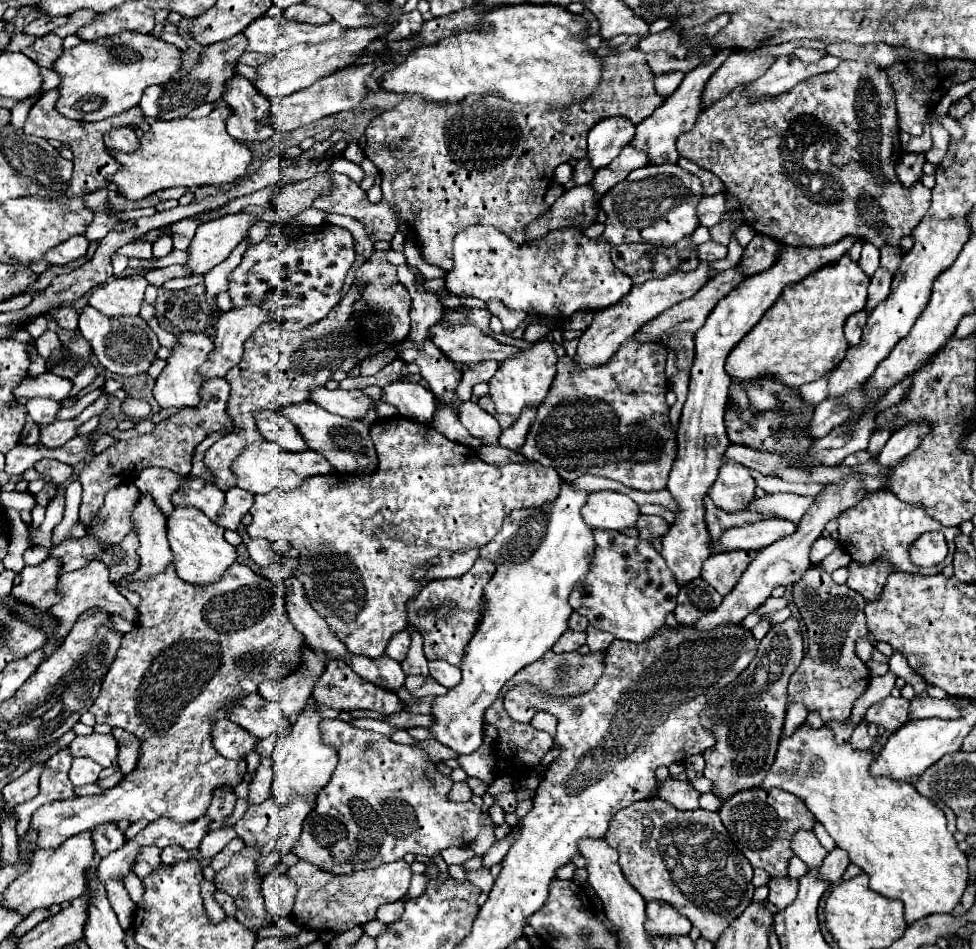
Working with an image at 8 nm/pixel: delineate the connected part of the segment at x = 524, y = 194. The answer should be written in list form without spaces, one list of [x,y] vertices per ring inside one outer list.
[[[630,49],[604,57],[600,87],[592,95],[578,99],[568,107],[548,107],[548,103],[520,105],[508,103],[496,95],[468,95],[468,99],[460,103],[424,103],[420,95],[410,95],[394,109],[374,117],[374,121],[366,127],[364,155],[374,161],[382,173],[384,201],[388,205],[398,205],[400,219],[416,231],[416,245],[424,261],[440,265],[442,269],[452,269],[450,239],[456,231],[464,231],[464,227],[480,223],[506,231],[514,243],[522,243],[524,227],[546,211],[544,193],[554,181],[554,169],[560,163],[582,159],[586,155],[586,137],[596,121],[622,115],[638,125],[652,115],[662,101],[664,99],[654,91],[654,73],[646,63],[646,55]]]

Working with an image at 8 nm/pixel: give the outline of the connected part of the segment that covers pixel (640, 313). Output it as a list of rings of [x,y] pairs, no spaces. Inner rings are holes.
[[[700,263],[698,269],[692,273],[674,271],[664,279],[652,279],[642,285],[632,285],[626,299],[620,299],[620,303],[596,313],[590,329],[580,337],[580,345],[578,345],[578,351],[572,357],[572,361],[576,363],[576,367],[598,367],[598,365],[608,363],[608,359],[612,359],[612,355],[618,351],[618,347],[628,337],[632,337],[644,323],[648,323],[648,319],[654,319],[656,315],[664,313],[668,307],[672,307],[684,299],[690,299],[696,291],[700,291],[700,287],[706,283],[706,279],[708,279],[708,263]]]

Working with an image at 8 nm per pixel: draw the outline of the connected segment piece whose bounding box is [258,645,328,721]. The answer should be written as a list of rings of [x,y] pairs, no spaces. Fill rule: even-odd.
[[[304,645],[304,659],[296,673],[284,679],[268,679],[260,683],[258,693],[268,701],[276,701],[282,707],[284,715],[290,721],[294,721],[300,715],[300,711],[304,711],[304,707],[308,705],[312,687],[316,685],[316,679],[322,675],[326,661],[326,655],[316,655],[310,647]]]

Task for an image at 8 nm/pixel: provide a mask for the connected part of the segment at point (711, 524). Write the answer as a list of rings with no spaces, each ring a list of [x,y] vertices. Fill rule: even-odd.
[[[708,495],[704,497],[704,519],[706,519],[706,525],[708,525],[708,531],[710,531],[710,537],[712,541],[718,541],[718,537],[730,529],[730,527],[736,527],[736,525],[746,525],[746,523],[752,523],[752,521],[760,521],[762,515],[760,513],[752,513],[752,511],[740,511],[740,513],[726,513],[722,509],[718,509],[712,499],[708,499]]]

